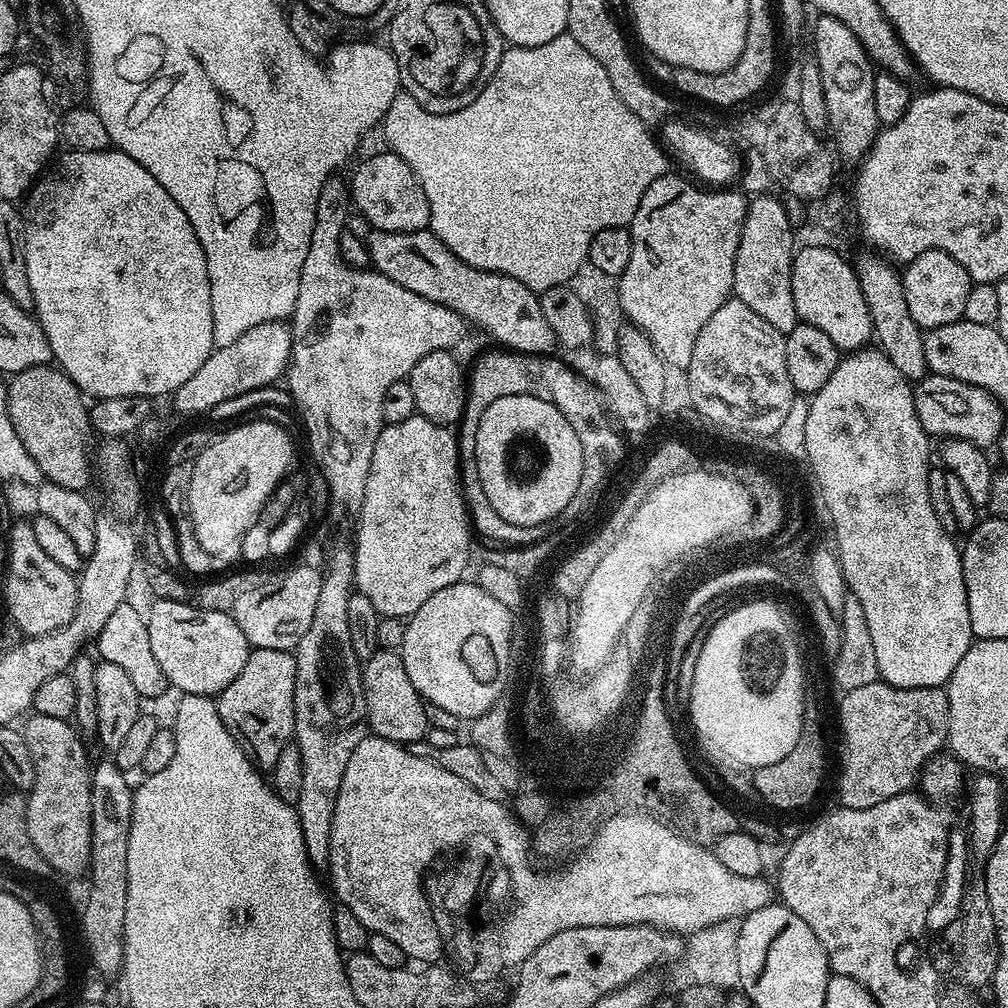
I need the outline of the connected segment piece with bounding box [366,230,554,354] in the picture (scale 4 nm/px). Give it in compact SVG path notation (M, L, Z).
M379 230L369 231L369 236L366 236L366 243L371 260L371 267L382 273L386 278L390 278L390 282L398 282L398 286L406 286L406 290L414 290L414 294L422 294L422 298L430 298L430 302L438 302L442 306L446 306L450 310L454 310L459 316L464 317L469 325L477 324L484 332L489 332L494 339L497 340L497 345L503 346L505 349L514 352L539 352L548 354L553 351L554 337L550 328L550 323L546 322L546 316L542 312L540 298L537 293L532 292L522 282L518 282L518 278L510 278L506 274L498 274L497 272L487 272L486 270L478 270L474 266L470 266L466 262L462 262L462 258L458 258L454 254L454 250L450 250L440 241L433 232L425 230L422 232L382 232Z

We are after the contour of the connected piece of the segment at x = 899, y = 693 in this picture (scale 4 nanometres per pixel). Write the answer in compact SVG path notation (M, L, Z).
M883 682L845 691L840 700L840 732L844 735L844 765L840 768L840 800L846 808L866 810L866 806L878 806L878 802L886 802L886 798L894 798L894 794L909 791L917 783L918 773L924 765L945 747L948 739L948 693L943 687L938 688L895 688Z

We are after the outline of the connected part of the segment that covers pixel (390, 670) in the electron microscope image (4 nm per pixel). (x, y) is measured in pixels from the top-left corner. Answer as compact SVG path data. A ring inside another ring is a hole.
M380 648L371 658L363 661L362 675L371 735L381 736L390 742L405 746L424 740L430 727L424 709L426 701L418 694L414 682L410 682L403 655L390 648Z

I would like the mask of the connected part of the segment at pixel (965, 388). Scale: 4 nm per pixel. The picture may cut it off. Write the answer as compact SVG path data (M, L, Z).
M926 374L915 381L912 397L918 422L922 422L929 437L965 440L985 450L991 449L1006 430L1006 409L986 390L935 374Z

